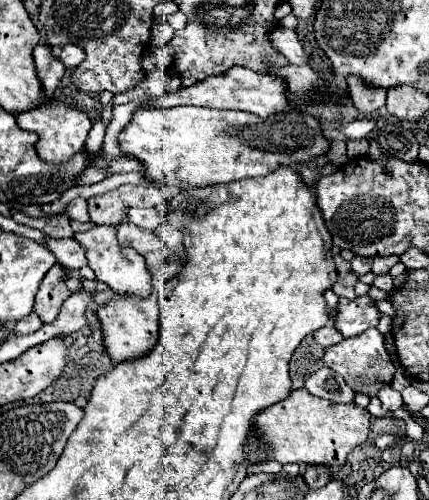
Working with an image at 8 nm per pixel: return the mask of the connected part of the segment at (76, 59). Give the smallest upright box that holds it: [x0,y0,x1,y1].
[52,44,86,68]

